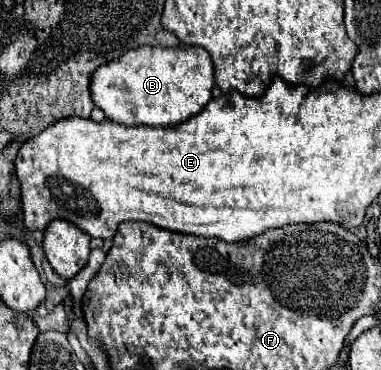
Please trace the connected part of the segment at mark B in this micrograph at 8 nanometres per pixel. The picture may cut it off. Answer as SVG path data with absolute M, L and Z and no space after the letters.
M184 45L174 49L138 47L126 51L116 61L100 65L100 69L96 69L96 73L92 75L90 93L92 93L92 103L104 111L108 121L128 125L128 127L138 127L138 125L172 127L182 121L188 121L192 115L204 109L204 105L212 99L212 85L214 85L214 67L212 67L210 53L206 49L184 47Z

